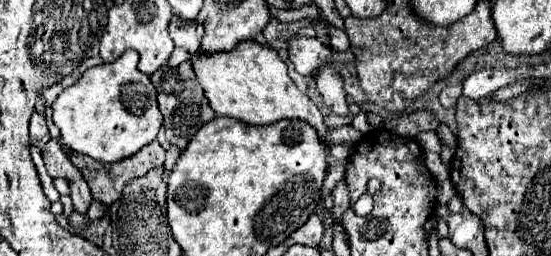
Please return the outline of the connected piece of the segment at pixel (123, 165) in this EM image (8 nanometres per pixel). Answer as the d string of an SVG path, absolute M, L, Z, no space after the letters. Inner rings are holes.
M152 141L148 143L146 147L142 147L136 155L124 159L124 161L116 161L116 163L110 163L110 165L102 165L98 161L94 161L92 157L84 157L84 155L78 155L78 153L72 153L70 161L80 169L80 173L84 175L86 183L90 185L90 191L92 191L92 199L100 201L104 207L110 207L114 201L120 199L124 187L128 183L132 183L132 179L136 177L142 177L148 173L148 169L154 169L154 167L162 167L164 165L164 149L158 141Z

